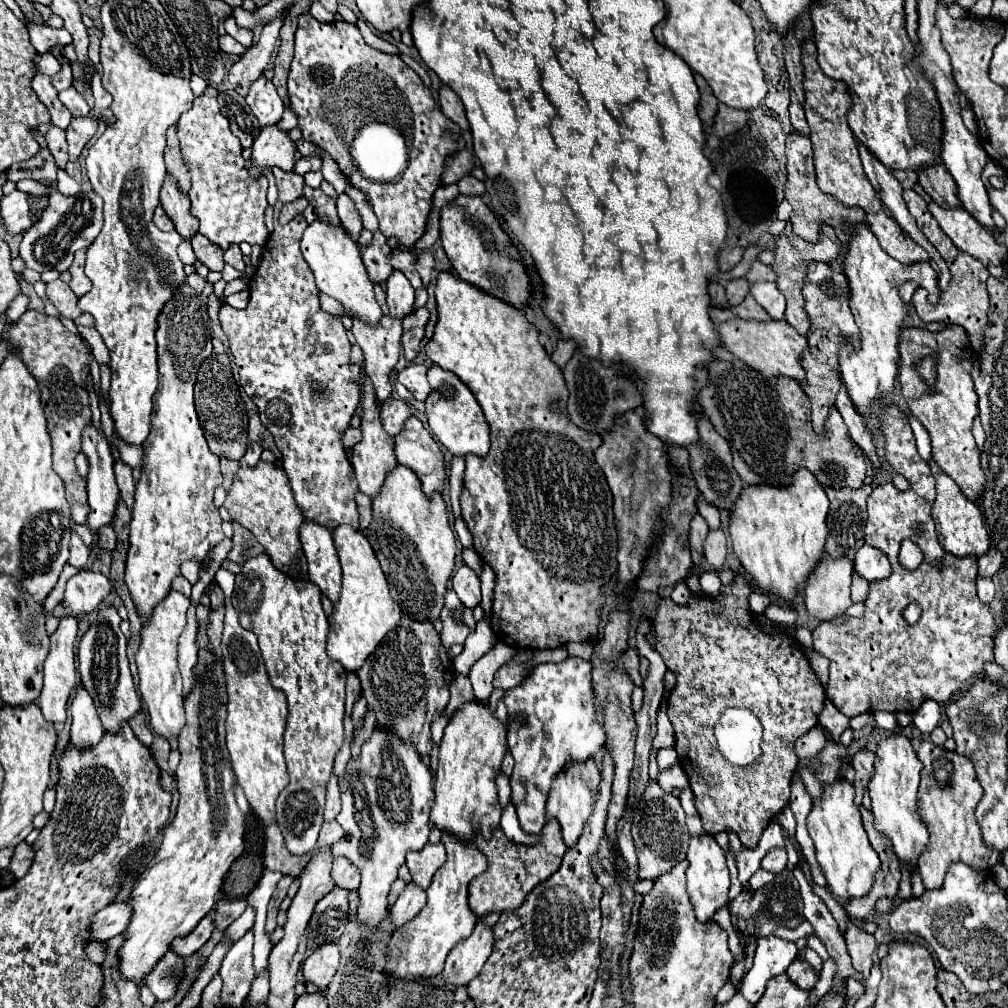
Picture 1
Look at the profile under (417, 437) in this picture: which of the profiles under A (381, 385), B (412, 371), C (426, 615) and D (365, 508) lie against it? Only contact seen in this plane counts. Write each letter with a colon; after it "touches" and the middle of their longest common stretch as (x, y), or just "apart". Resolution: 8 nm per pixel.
A: apart
B: apart
C: touches (419, 481)
D: apart

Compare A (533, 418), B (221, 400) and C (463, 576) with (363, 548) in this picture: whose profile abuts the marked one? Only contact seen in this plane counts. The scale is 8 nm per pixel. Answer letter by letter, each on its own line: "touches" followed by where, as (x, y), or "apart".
A: apart
B: apart
C: apart

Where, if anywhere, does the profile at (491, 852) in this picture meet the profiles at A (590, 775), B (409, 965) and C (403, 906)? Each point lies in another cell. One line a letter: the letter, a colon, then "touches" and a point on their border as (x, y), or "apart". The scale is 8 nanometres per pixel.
A: touches (560, 830)
B: touches (476, 877)
C: apart

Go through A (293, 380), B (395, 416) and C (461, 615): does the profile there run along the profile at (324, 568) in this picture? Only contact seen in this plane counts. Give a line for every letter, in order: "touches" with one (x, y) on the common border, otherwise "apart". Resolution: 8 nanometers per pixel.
A: touches (318, 524)
B: apart
C: apart

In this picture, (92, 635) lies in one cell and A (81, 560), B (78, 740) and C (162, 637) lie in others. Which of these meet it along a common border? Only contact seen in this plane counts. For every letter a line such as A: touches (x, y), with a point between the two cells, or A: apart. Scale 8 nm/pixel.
A: apart
B: touches (93, 705)
C: touches (140, 697)

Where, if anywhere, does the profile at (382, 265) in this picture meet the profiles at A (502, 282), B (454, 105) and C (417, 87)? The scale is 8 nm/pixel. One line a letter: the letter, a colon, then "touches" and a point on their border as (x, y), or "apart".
A: apart
B: apart
C: touches (383, 234)

